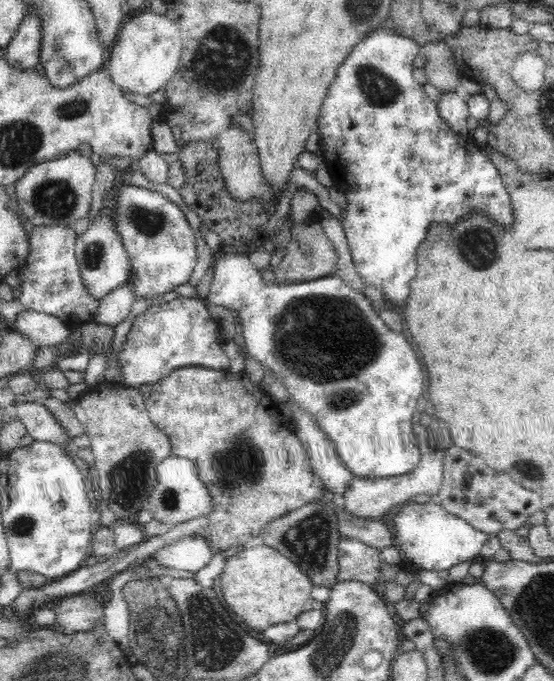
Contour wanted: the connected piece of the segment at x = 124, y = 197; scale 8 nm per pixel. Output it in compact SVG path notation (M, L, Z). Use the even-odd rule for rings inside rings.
M124 184L114 188L114 230L121 237L128 259L130 270L135 275L132 293L140 300L142 297L156 297L176 290L178 286L189 282L192 270L196 266L196 236L182 210L162 193L135 185Z

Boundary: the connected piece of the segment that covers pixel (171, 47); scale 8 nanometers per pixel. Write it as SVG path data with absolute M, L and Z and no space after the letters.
M153 11L142 12L138 16L131 16L128 21L123 22L119 35L108 52L104 70L110 73L112 81L122 90L148 96L167 86L177 73L183 49L182 42L181 30L174 20Z

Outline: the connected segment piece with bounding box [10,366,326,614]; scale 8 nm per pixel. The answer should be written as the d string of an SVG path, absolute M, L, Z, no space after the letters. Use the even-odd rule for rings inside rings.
M187 366L174 369L162 380L151 385L151 391L145 396L145 408L150 420L161 428L172 443L172 454L191 460L197 468L199 479L209 488L213 502L212 510L204 516L171 525L165 535L150 537L138 544L117 550L106 560L100 560L95 566L80 567L74 572L48 580L44 586L23 589L14 598L11 609L16 614L32 613L43 608L54 600L91 592L98 586L107 583L111 577L127 572L130 567L145 559L151 560L156 550L167 543L182 538L183 535L202 535L212 554L224 552L232 546L243 546L251 538L256 538L262 528L274 518L286 516L289 512L312 501L319 501L326 492L323 482L318 478L308 460L302 441L292 430L292 422L280 412L280 405L274 402L260 386L250 384L244 372L232 373L229 370L216 370L201 366Z

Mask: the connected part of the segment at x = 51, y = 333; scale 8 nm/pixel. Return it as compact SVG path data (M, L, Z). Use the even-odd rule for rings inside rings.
M22 310L14 320L14 325L19 333L23 333L40 349L66 342L72 332L72 328L64 325L62 320L30 310Z

